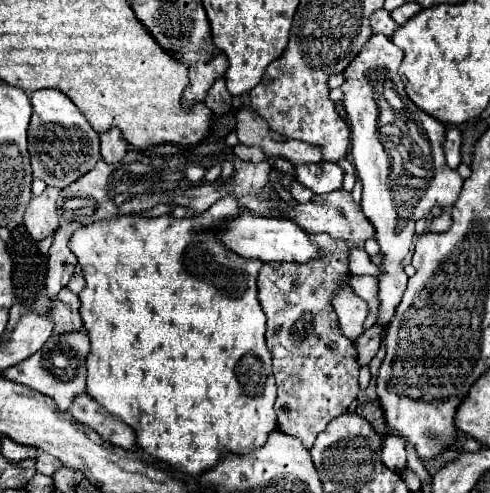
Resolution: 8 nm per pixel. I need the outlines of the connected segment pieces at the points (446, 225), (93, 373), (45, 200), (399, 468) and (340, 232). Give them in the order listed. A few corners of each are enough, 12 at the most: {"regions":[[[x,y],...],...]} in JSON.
{"regions":[[[445,210],[433,218],[431,232],[447,232],[453,224],[451,214]],[[199,216],[71,250],[87,394],[197,476],[277,428],[263,260]],[[59,188],[29,200],[23,220],[33,240],[59,228]],[[387,434],[381,460],[393,472],[405,468],[405,442]],[[343,188],[315,196],[287,218],[307,232],[367,242],[373,224]]]}

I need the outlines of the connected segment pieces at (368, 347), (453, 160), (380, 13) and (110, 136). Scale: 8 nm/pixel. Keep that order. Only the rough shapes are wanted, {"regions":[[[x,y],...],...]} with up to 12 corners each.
{"regions":[[[371,326],[355,342],[359,364],[369,364],[385,328]],[[447,130],[445,158],[449,168],[461,164],[461,132]],[[377,10],[371,16],[373,32],[393,36],[399,28],[391,12]],[[119,128],[99,134],[101,156],[109,164],[125,156],[129,144]]]}

